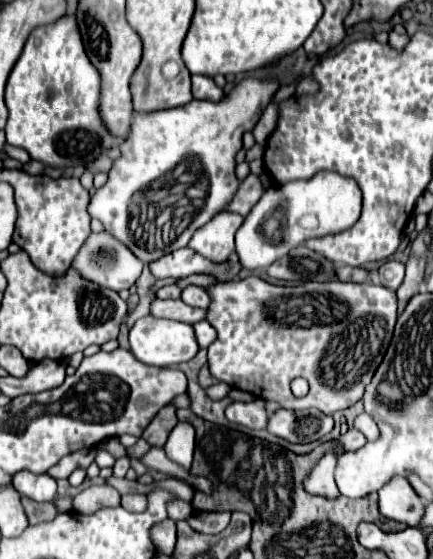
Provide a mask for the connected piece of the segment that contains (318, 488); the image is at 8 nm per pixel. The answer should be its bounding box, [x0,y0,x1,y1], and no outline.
[304,449,340,499]

